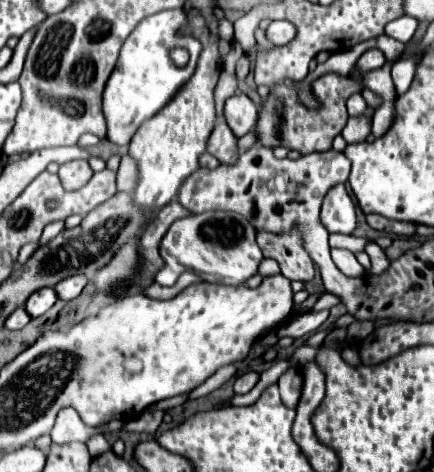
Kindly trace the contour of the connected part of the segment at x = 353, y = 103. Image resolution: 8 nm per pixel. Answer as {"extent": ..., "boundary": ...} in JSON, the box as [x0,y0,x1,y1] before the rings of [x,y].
{"extent":[346,92,366,116],"boundary":[[[360,92],[352,94],[346,104],[348,104],[348,114],[350,116],[360,116],[364,112],[364,108],[366,108],[366,102],[364,102],[364,98],[362,98]]]}

